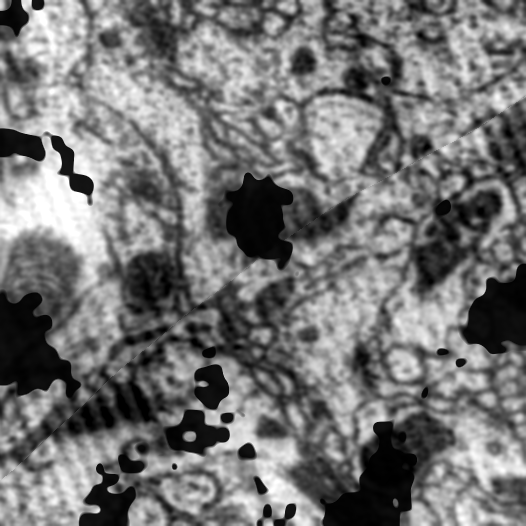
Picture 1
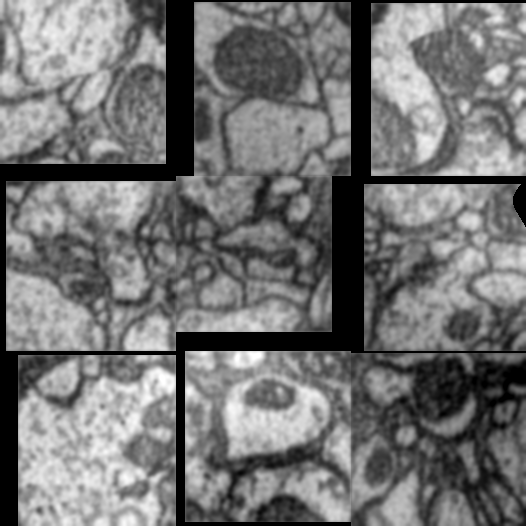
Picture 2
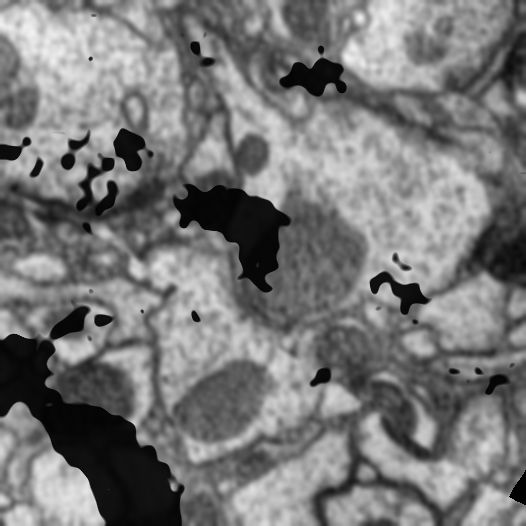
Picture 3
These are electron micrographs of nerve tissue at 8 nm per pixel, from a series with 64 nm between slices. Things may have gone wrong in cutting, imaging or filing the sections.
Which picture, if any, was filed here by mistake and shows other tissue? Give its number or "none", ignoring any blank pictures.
1

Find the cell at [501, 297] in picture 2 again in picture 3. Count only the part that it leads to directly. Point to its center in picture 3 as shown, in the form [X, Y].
[46, 267]

